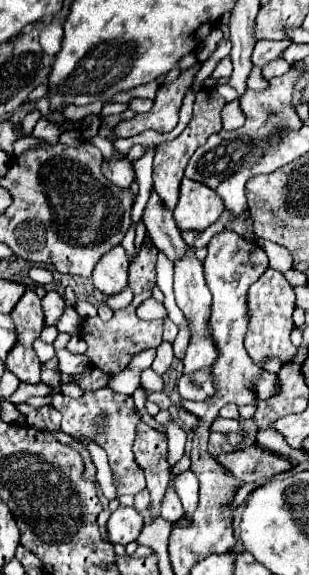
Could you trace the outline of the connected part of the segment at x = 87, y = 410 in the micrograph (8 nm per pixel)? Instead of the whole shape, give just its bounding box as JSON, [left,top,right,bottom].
[25,386,145,496]

